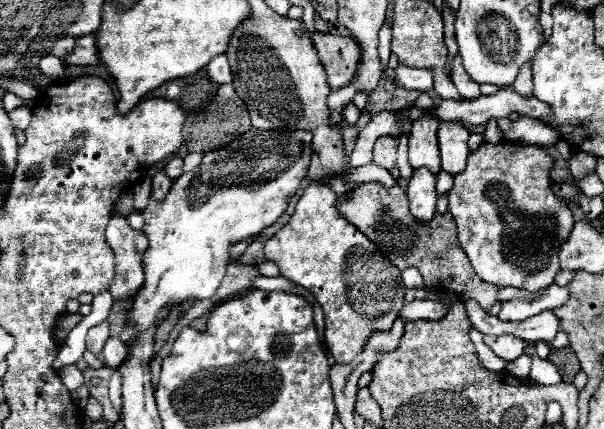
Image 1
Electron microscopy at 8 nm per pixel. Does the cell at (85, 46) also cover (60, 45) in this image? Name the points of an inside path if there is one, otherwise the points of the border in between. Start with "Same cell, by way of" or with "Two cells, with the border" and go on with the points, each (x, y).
Two cells, with the border (63, 59), (64, 57), (71, 56), (71, 54), (74, 52), (76, 39)

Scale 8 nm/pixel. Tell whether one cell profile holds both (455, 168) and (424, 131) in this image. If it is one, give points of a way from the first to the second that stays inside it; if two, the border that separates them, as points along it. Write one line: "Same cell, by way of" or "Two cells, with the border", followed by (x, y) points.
Two cells, with the border (440, 121), (439, 129), (436, 133), (436, 139), (438, 139), (442, 169)

